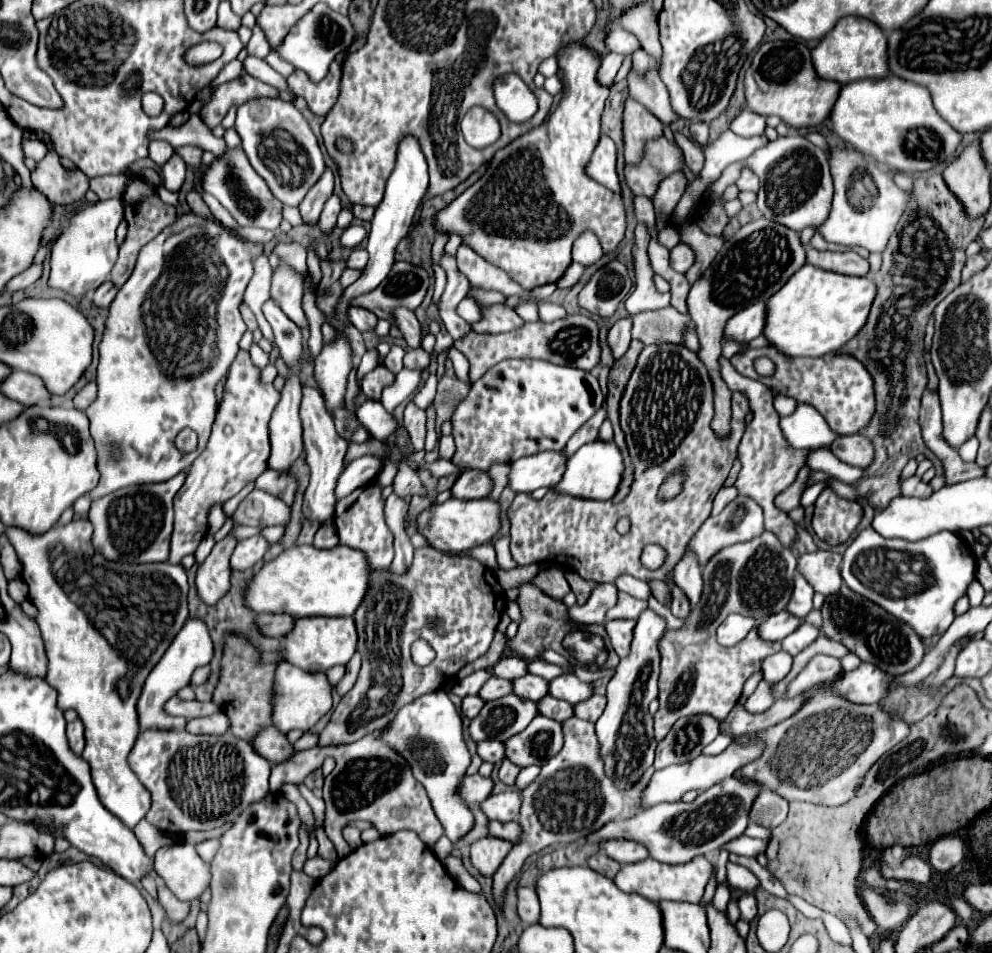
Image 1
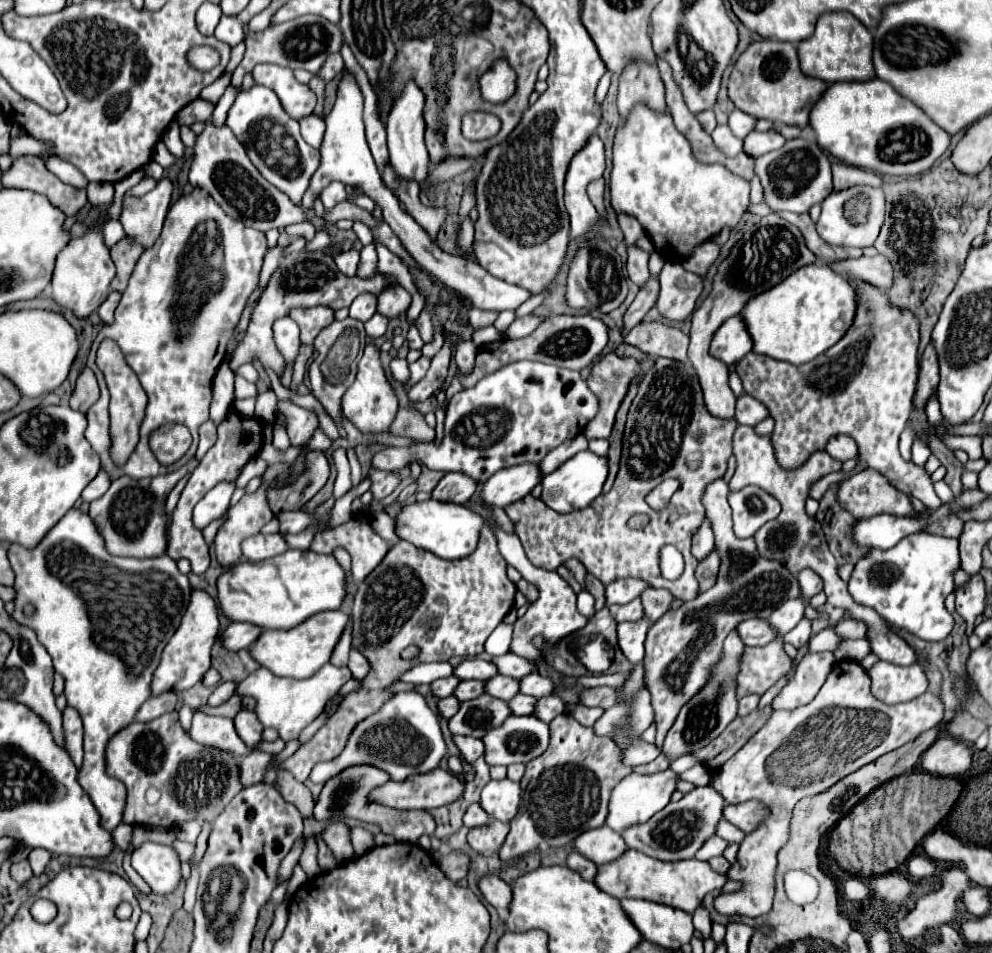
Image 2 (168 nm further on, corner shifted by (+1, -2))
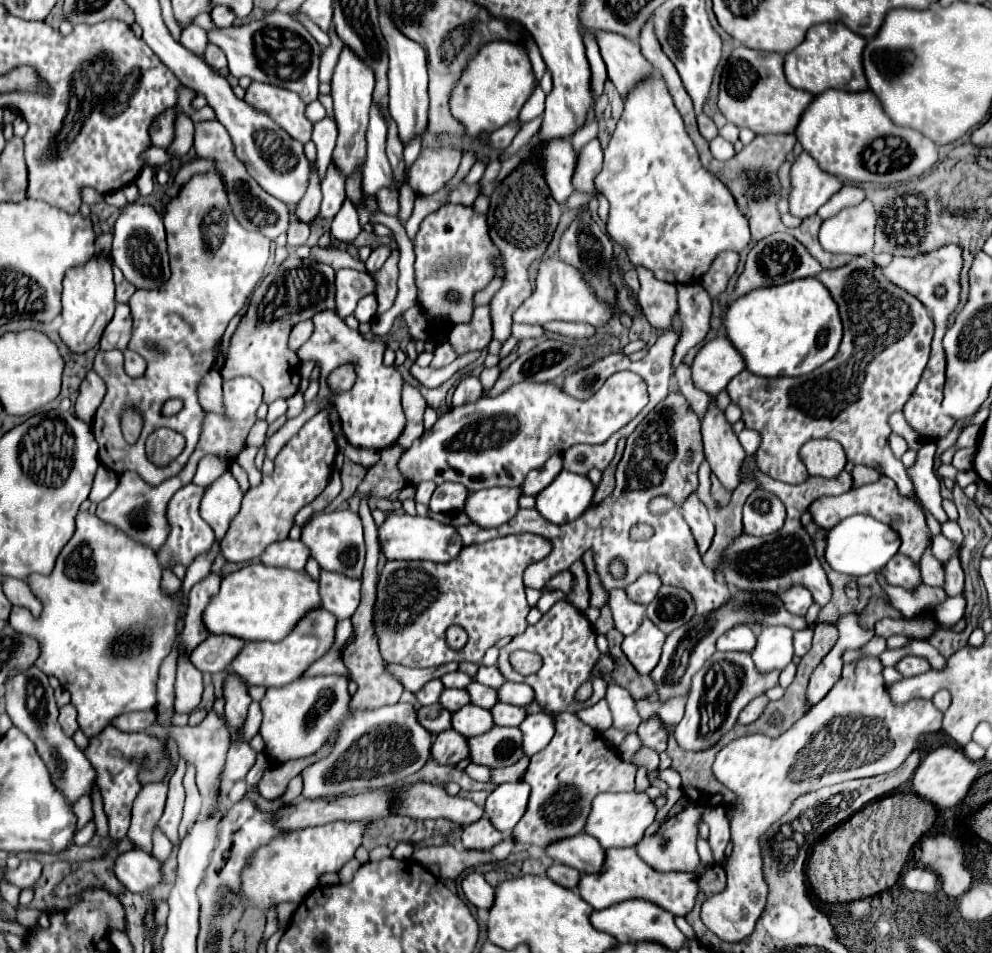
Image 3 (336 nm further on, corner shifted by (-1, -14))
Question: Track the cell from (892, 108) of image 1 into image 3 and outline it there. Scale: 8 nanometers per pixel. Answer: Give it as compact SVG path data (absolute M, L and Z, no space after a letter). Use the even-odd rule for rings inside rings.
M870 89L858 93L848 91L820 93L802 113L802 119L796 127L796 137L802 143L802 147L816 159L822 171L854 183L882 183L882 185L902 183L912 177L924 175L938 163L938 145L932 143L932 139L920 135L918 131L912 131L910 127L896 127L896 123L892 123L892 119L884 115L880 101L876 99L876 95L872 95ZM876 141L882 141L882 145L874 147Z

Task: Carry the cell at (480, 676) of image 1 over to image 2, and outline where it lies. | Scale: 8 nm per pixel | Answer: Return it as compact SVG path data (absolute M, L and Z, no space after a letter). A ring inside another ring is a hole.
M450 675L450 677L436 679L434 683L430 683L430 689L436 697L448 697L448 695L452 695L452 691L458 683L460 683L460 679L454 679L454 675Z

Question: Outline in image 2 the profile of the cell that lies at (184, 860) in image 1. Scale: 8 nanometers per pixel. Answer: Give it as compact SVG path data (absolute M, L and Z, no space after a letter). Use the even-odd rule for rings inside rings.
M142 843L132 853L134 871L150 885L152 893L172 893L180 881L180 859L170 845Z

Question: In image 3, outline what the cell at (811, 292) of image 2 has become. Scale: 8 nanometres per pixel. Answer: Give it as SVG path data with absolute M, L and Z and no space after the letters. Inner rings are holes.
M816 277L750 291L728 305L724 325L728 339L746 361L746 369L762 377L812 373L836 355L844 335L836 301Z

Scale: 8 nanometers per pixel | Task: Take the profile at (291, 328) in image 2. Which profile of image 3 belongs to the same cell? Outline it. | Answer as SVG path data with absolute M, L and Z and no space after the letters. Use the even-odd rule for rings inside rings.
M302 321L298 325L294 325L292 333L290 333L290 339L288 339L288 349L296 351L310 335L312 335L312 321Z

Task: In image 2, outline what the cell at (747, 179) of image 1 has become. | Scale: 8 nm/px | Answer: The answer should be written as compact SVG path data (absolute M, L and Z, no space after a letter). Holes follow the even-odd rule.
M646 103L632 107L624 125L618 127L612 147L612 171L610 171L610 205L616 213L636 217L642 229L648 233L654 249L664 261L682 263L694 251L694 247L716 237L724 227L734 229L750 205L750 183L738 179L722 165L706 165L696 161L688 139L674 127L668 111L652 111Z

